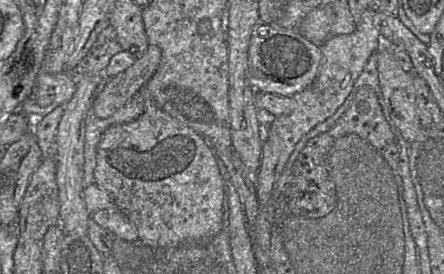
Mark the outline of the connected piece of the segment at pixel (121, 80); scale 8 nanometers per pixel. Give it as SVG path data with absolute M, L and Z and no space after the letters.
M149 45L143 56L116 77L104 80L104 88L94 102L94 112L99 118L108 118L140 92L159 67L161 51Z

